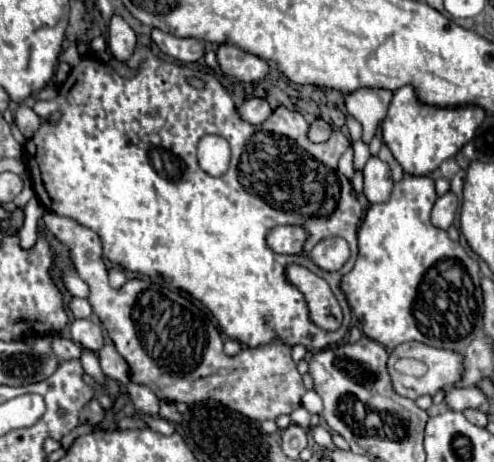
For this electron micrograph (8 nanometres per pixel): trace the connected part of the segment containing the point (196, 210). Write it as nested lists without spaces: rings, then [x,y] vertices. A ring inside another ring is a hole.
[[[148,47],[136,49],[134,57],[130,59],[130,69],[134,69],[134,77],[124,79],[112,67],[94,57],[86,57],[80,65],[72,67],[56,99],[38,101],[34,105],[34,111],[42,119],[54,111],[62,113],[56,127],[42,123],[30,143],[26,143],[32,187],[42,205],[56,215],[72,217],[102,235],[104,257],[112,263],[142,275],[162,275],[172,287],[202,301],[214,313],[220,330],[248,347],[264,347],[280,339],[290,347],[304,345],[308,351],[316,353],[338,345],[350,331],[352,319],[350,307],[338,283],[354,267],[358,255],[356,233],[362,217],[362,205],[356,201],[350,181],[338,173],[338,159],[350,147],[350,141],[344,137],[344,133],[334,129],[328,141],[312,143],[308,139],[306,119],[296,111],[288,111],[286,107],[278,107],[262,125],[252,125],[238,115],[234,99],[214,75],[180,67],[176,63],[166,63]],[[190,77],[200,77],[206,87],[192,87],[188,83]],[[208,133],[224,137],[232,149],[230,167],[220,177],[200,175],[204,171],[198,167],[196,145],[200,137]],[[280,225],[300,225],[306,229],[308,239],[304,243],[304,253],[308,253],[326,237],[342,237],[350,243],[352,257],[340,271],[334,273],[318,269],[308,257],[290,255],[290,261],[286,261],[286,255],[274,253],[266,243],[266,235]],[[288,263],[304,265],[328,281],[344,311],[344,323],[340,329],[324,331],[314,325],[308,315],[304,295],[286,279],[284,267],[288,267]]]

